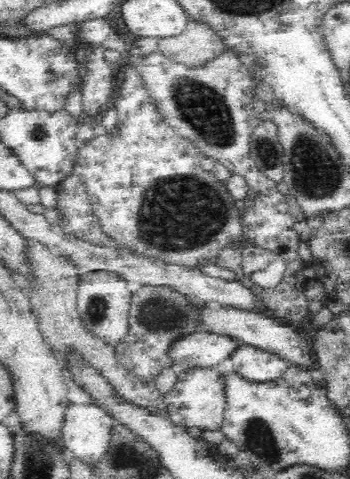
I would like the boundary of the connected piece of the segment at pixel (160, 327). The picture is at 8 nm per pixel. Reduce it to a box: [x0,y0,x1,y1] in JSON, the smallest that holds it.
[113,284,210,381]

